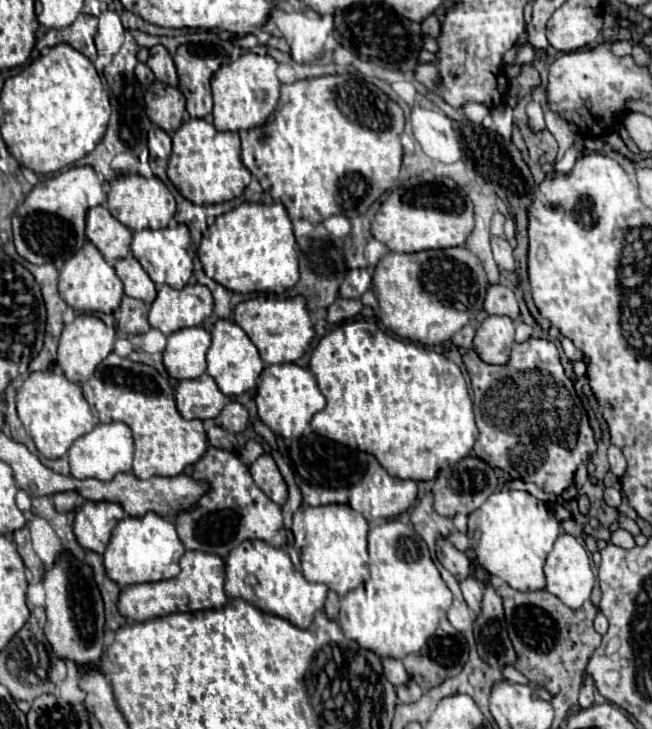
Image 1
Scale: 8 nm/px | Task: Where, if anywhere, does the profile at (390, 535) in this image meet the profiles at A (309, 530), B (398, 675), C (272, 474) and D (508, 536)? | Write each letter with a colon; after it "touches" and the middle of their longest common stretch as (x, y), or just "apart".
A: touches (368, 567)
B: touches (391, 657)
C: apart
D: apart

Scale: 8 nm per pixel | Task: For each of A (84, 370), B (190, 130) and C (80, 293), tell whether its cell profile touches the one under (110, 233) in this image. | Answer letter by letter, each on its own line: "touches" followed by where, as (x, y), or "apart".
A: apart
B: apart
C: touches (99, 251)

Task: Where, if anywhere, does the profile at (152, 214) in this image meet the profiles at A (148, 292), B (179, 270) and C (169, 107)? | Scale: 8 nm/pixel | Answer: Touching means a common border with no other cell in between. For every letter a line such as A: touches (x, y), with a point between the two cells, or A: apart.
A: apart
B: touches (151, 229)
C: apart

